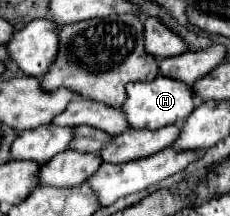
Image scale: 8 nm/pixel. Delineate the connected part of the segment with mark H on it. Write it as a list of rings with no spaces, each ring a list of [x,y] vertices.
[[[159,75],[149,83],[129,83],[123,111],[133,129],[161,129],[165,125],[181,125],[195,109],[195,91],[183,81]]]

